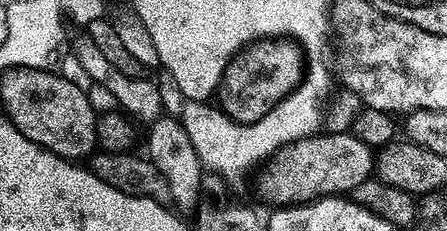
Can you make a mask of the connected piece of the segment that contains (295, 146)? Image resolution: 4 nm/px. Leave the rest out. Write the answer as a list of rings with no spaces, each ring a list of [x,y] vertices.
[[[321,132],[311,138],[303,138],[283,146],[276,151],[267,162],[263,163],[259,171],[260,179],[256,182],[256,190],[264,202],[269,202],[269,207],[295,206],[302,202],[315,202],[318,198],[330,198],[333,196],[347,195],[358,184],[362,184],[368,178],[373,177],[376,169],[376,154],[373,147],[367,146],[355,133],[329,134]]]

